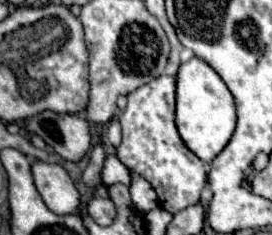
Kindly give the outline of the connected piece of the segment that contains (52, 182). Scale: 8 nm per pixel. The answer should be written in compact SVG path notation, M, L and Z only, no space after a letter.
M37 161L31 171L39 195L53 213L57 215L79 213L79 203L81 203L79 191L61 165L47 165Z

